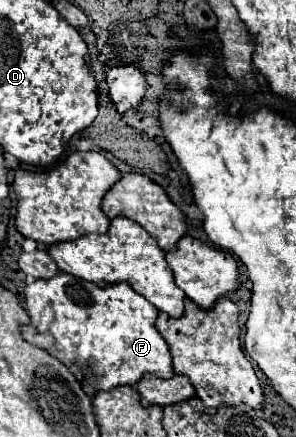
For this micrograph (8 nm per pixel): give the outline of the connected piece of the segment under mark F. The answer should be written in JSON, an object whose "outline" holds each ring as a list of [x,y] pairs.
{"outline":[[[58,272],[50,280],[36,280],[28,284],[24,302],[32,320],[30,326],[22,328],[24,338],[36,348],[46,350],[50,356],[56,356],[76,376],[90,398],[100,390],[112,390],[116,386],[136,386],[144,374],[154,374],[158,378],[174,376],[168,344],[162,340],[160,332],[154,326],[158,310],[144,296],[136,294],[126,282],[100,288],[92,282]]]}

